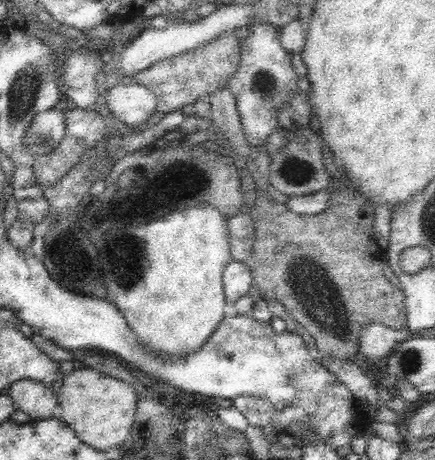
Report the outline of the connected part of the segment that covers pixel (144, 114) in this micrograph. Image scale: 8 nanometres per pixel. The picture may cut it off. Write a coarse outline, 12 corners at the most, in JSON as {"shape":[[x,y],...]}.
{"shape":[[117,82],[106,95],[112,115],[127,127],[156,111],[147,87]]}

